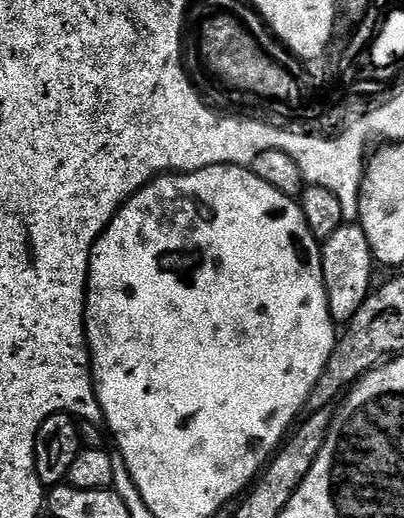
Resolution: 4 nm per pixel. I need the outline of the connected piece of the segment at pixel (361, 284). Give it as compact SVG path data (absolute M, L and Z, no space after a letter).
M345 223L322 243L320 251L322 259L322 275L328 296L328 306L332 319L337 323L346 323L358 315L358 307L366 303L369 293L374 288L372 281L372 265L374 258L372 248L366 239L366 231L359 223Z

